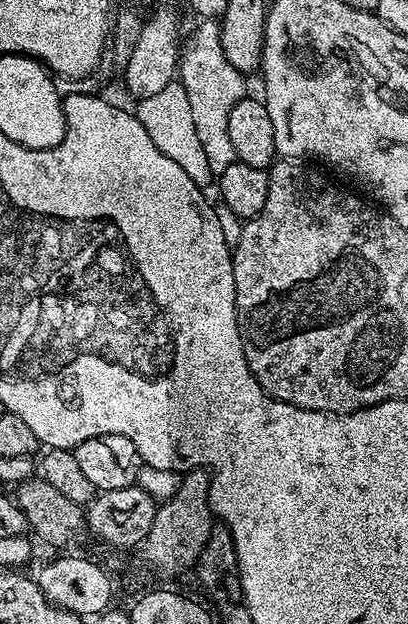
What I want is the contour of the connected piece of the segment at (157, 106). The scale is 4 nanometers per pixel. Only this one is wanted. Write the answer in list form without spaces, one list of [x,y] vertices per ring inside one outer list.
[[[179,81],[164,85],[164,89],[152,93],[152,97],[144,97],[137,100],[136,114],[140,125],[144,125],[148,137],[152,137],[152,145],[164,153],[164,157],[172,157],[188,177],[197,187],[203,189],[209,188],[215,175],[208,167],[208,160],[204,155],[203,146],[196,133],[195,122],[192,121],[191,104],[188,102],[188,96],[184,91],[184,85]]]

